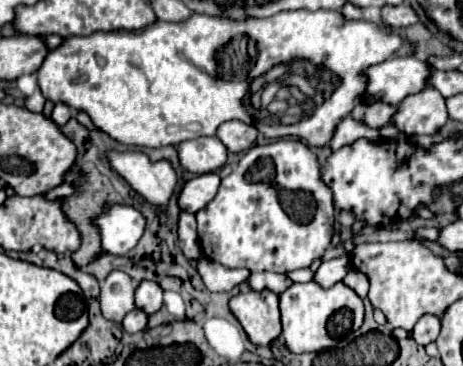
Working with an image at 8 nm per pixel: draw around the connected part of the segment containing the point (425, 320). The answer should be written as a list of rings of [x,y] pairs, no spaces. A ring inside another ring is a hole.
[[[423,315],[417,321],[411,335],[419,345],[429,345],[429,343],[433,343],[437,339],[439,331],[441,331],[441,319],[437,315]]]

